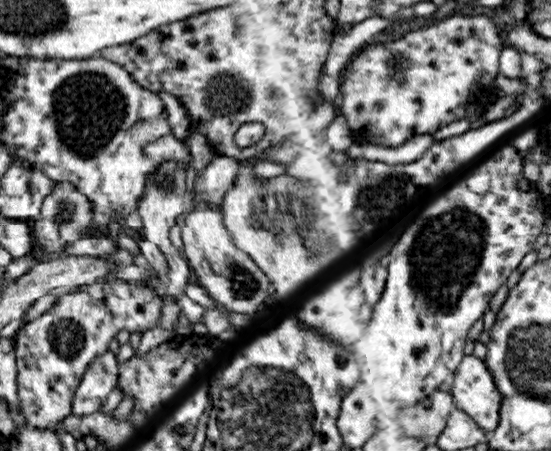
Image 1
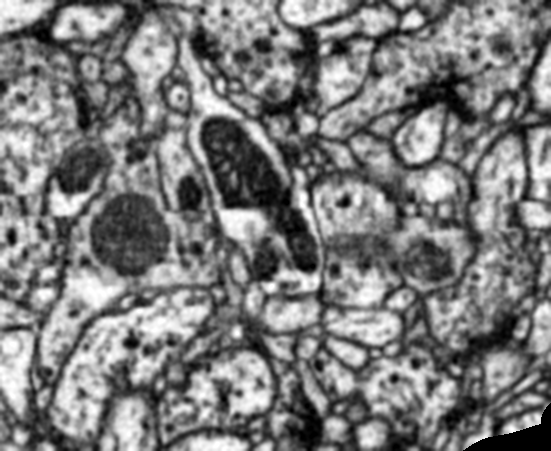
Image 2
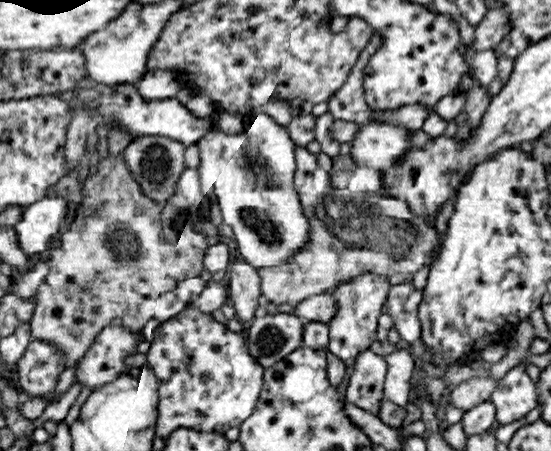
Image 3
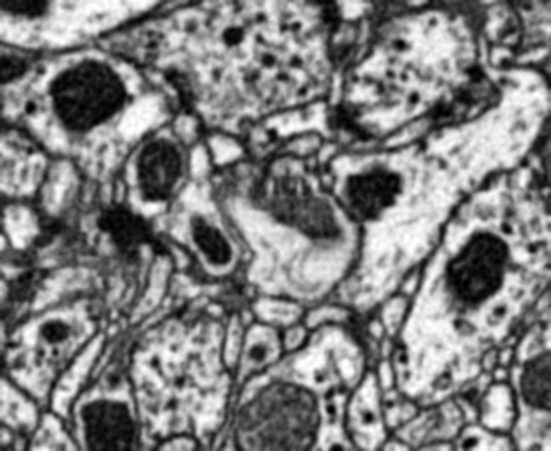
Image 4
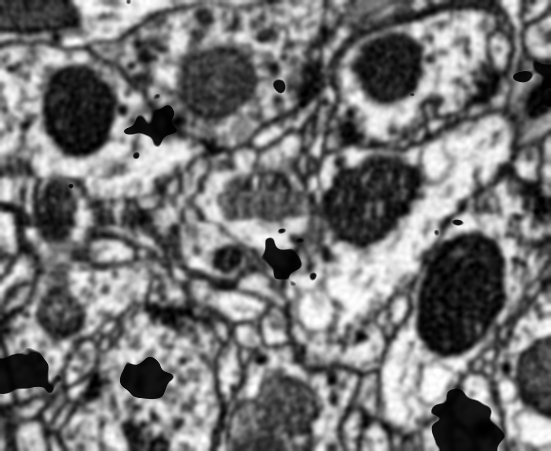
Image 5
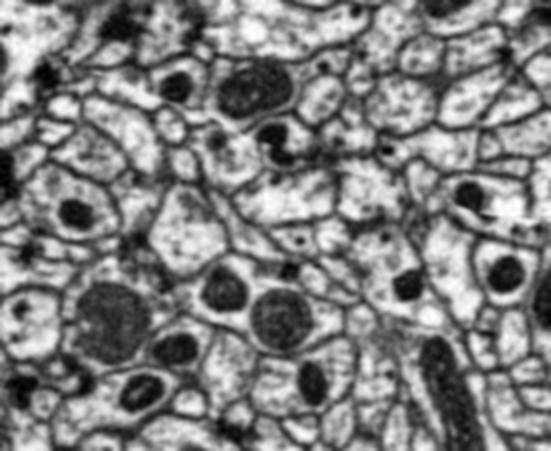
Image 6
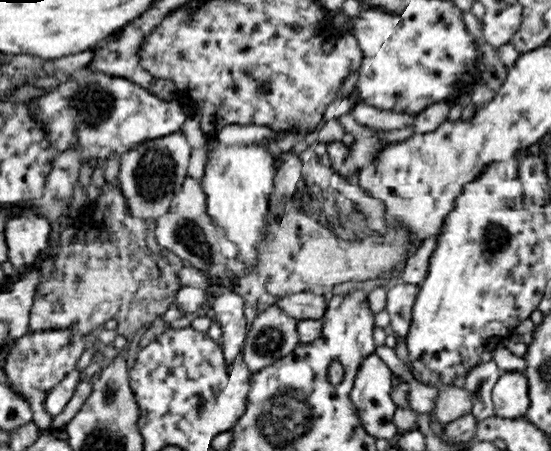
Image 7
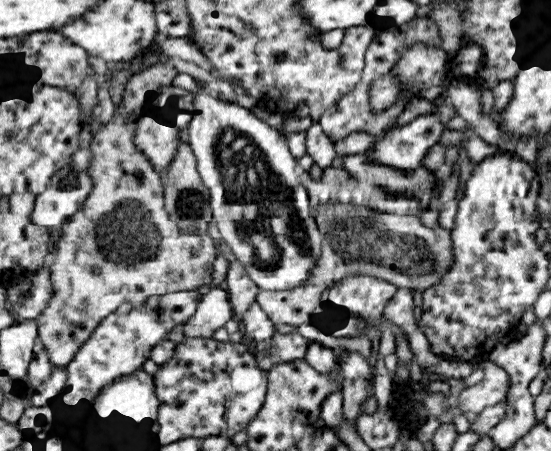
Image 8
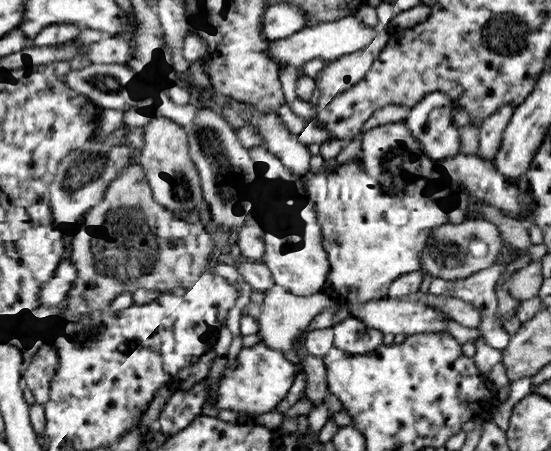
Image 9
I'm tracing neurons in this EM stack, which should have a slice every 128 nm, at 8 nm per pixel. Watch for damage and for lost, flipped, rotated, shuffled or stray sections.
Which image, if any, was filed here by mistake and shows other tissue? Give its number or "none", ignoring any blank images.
6

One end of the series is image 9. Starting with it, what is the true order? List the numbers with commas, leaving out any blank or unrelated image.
9, 2, 8, 3, 7, 4, 1, 5

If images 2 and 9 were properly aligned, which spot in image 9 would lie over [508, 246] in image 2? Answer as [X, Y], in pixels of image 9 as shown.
[516, 236]

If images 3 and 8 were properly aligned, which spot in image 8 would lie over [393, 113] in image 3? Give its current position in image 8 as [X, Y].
[389, 124]

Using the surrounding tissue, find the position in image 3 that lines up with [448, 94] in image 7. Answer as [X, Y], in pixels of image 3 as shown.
[447, 95]

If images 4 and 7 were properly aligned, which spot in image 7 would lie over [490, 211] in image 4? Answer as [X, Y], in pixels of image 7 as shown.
[495, 199]

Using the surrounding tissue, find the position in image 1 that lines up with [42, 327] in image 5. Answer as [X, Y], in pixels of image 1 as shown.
[48, 338]

